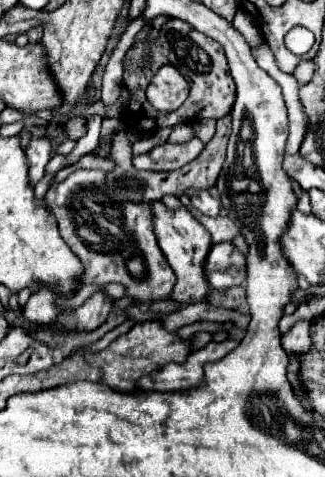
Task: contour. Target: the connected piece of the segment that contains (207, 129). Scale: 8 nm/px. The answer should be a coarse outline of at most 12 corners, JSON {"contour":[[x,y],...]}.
{"contour":[[217,120],[193,124],[195,136],[209,142],[215,134]]}

